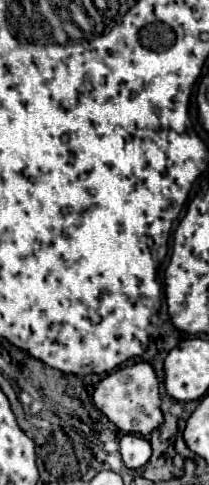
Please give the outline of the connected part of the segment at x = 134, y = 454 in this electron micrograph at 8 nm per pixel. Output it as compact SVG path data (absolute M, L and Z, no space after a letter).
M123 435L121 437L121 457L129 469L139 469L149 461L151 445L145 437Z

